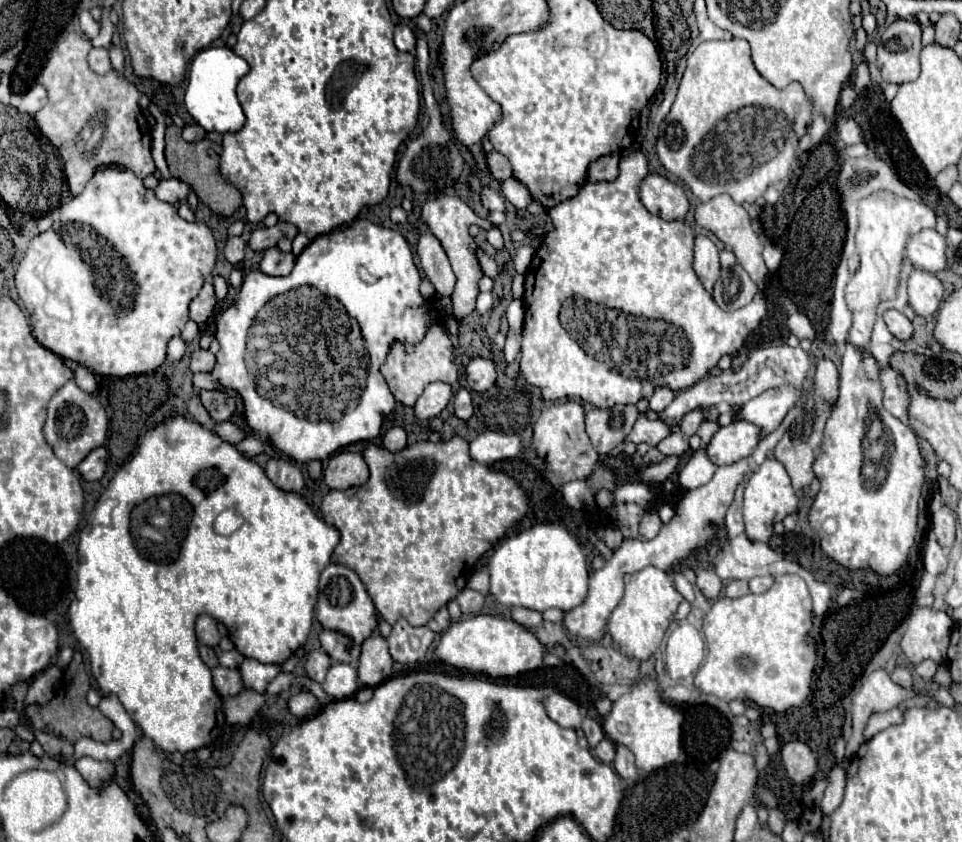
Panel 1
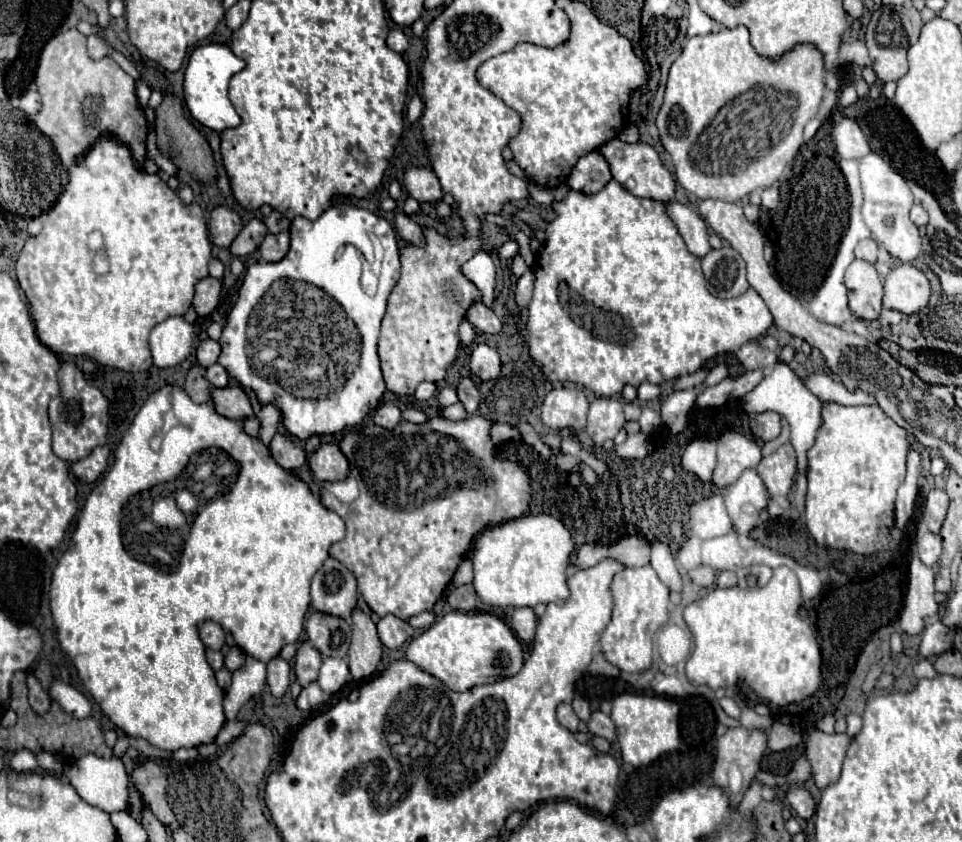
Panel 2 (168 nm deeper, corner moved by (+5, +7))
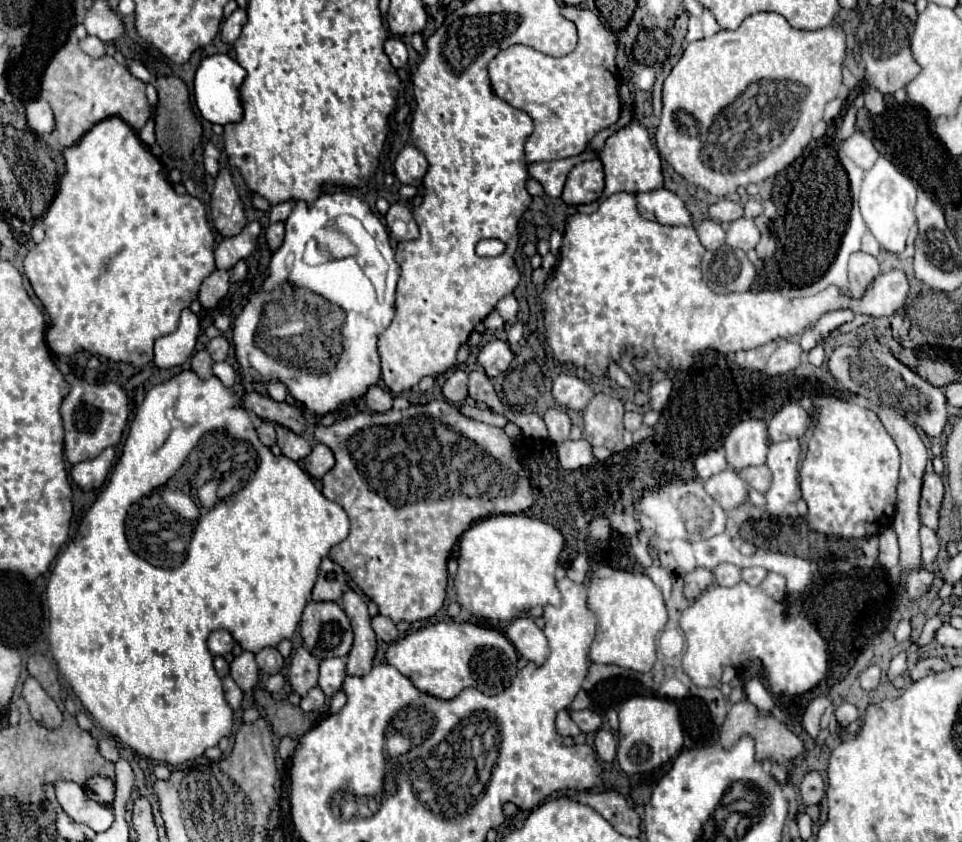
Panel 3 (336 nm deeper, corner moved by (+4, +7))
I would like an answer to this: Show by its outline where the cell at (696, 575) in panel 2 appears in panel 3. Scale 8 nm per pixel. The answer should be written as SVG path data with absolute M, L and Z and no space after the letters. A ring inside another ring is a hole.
M697 568L685 576L685 596L689 600L695 600L711 584L713 584L713 572L707 568Z

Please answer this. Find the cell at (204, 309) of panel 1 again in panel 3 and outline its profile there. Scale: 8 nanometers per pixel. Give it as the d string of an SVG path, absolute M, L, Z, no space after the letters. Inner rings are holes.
M215 270L211 276L207 276L199 290L199 302L205 310L213 308L229 290L229 274L225 270Z

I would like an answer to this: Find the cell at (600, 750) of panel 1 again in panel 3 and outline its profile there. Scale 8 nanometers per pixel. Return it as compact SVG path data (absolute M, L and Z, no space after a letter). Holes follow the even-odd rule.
M599 730L595 734L595 750L597 750L597 756L605 762L611 762L615 758L615 750L617 750L617 740L611 732L607 730Z

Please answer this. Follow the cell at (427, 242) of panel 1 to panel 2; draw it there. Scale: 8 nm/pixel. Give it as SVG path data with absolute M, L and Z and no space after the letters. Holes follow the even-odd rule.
M404 212L394 216L394 230L398 232L400 238L404 238L404 240L410 242L410 244L418 244L418 246L424 244L422 228L420 228L420 226L410 218L410 216L406 216Z

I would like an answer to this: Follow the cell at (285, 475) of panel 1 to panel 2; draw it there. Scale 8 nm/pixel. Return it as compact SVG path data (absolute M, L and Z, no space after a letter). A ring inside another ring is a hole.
M274 434L270 442L270 454L286 470L298 470L306 462L306 452L282 434Z

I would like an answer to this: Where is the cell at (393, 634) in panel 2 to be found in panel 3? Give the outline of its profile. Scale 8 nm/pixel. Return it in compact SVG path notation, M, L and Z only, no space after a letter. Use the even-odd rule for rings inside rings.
M381 614L373 618L373 630L387 644L391 644L391 642L395 642L399 638L399 630L397 630L395 622L391 618L387 618L387 616L381 616Z

